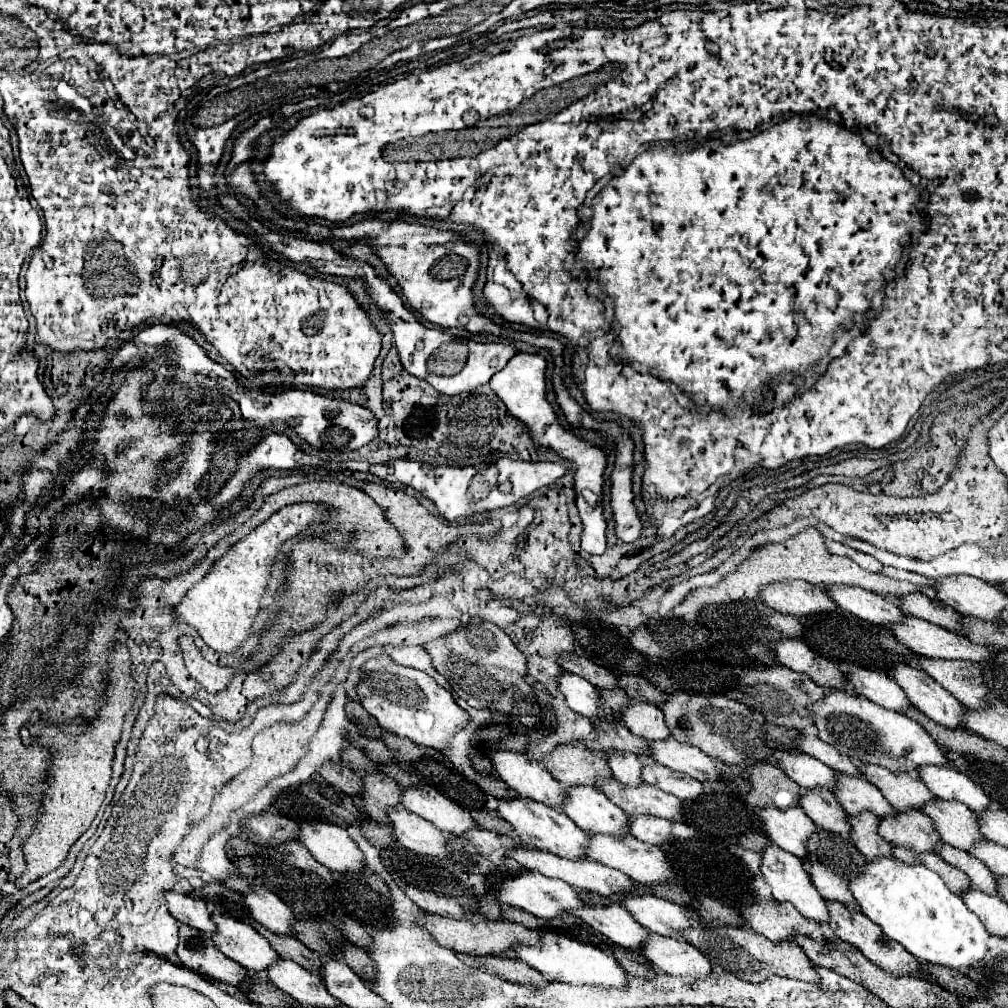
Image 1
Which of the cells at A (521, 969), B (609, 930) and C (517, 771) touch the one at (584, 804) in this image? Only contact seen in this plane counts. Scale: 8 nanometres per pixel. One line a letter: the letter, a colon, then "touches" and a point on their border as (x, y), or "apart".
A: apart
B: apart
C: touches (565, 799)

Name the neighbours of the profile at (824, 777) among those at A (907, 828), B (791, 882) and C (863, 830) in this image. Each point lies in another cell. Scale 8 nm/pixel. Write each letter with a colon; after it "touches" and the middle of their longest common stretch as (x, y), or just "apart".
A: apart
B: apart
C: apart

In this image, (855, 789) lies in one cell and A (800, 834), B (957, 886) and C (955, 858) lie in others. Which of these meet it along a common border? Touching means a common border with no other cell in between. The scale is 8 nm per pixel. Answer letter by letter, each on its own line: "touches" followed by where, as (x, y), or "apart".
A: apart
B: apart
C: apart

